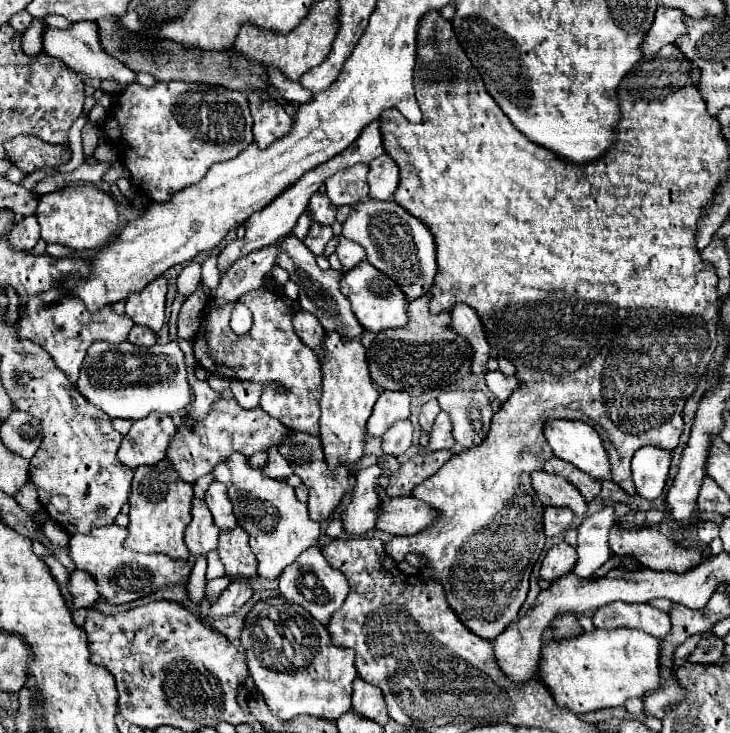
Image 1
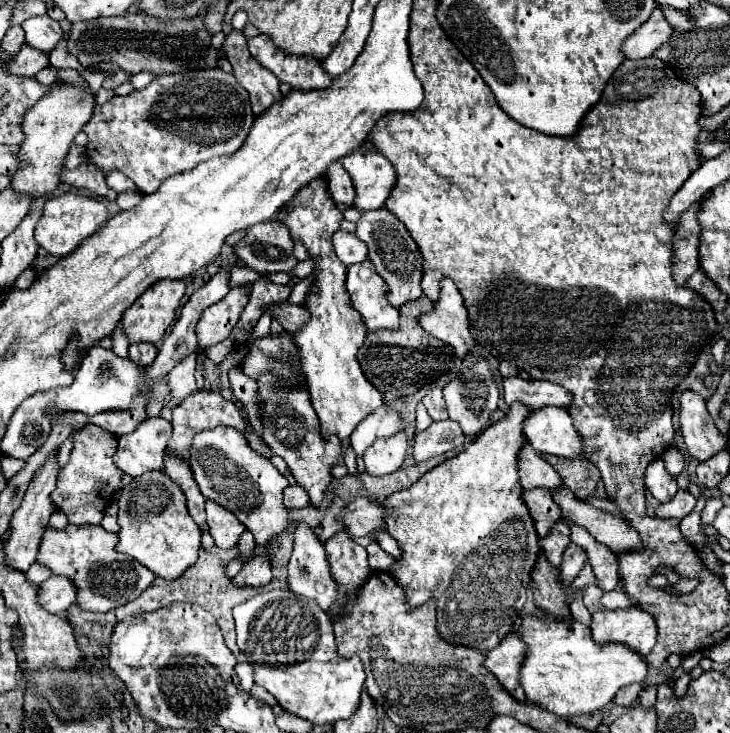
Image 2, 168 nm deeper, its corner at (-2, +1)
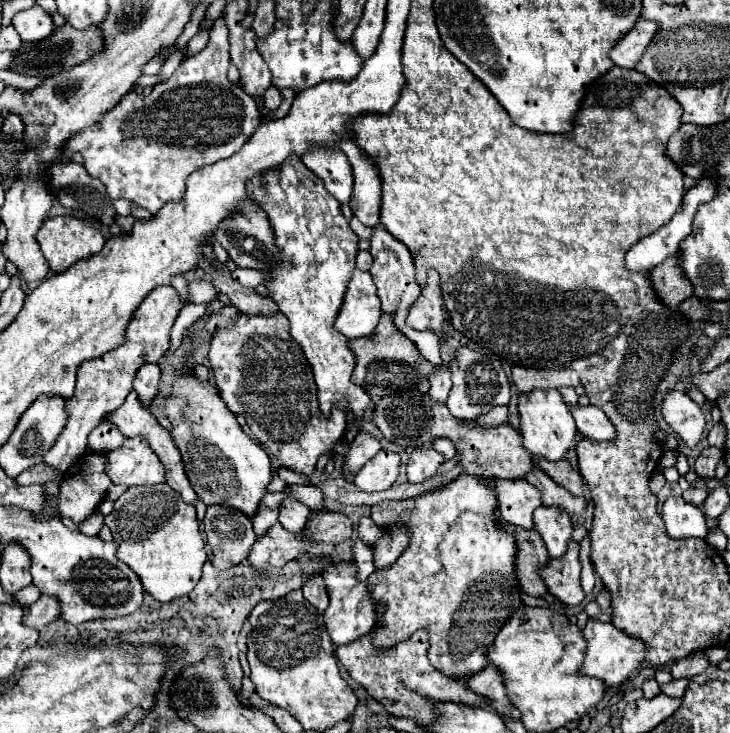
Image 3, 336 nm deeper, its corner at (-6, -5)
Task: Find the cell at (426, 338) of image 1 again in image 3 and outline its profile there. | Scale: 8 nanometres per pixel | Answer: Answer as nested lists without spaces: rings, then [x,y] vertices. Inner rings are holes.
[[[382,316],[380,324],[370,338],[348,340],[348,348],[356,356],[356,366],[352,372],[354,384],[360,384],[372,398],[384,396],[384,392],[404,392],[404,388],[416,388],[418,378],[428,378],[432,366],[420,356],[416,346],[394,326],[392,316]]]

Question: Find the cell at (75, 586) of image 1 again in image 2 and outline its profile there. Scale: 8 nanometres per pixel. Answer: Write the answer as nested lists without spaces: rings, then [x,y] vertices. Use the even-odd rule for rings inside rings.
[[[52,576],[42,582],[38,602],[52,614],[66,614],[76,602],[76,584],[66,576]]]

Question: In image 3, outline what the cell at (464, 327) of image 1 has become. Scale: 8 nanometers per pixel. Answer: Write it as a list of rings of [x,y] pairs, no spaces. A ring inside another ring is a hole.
[[[428,270],[426,286],[420,290],[420,296],[410,306],[408,316],[406,316],[406,324],[416,330],[432,328],[438,336],[442,336],[442,328],[444,328],[448,314],[446,314],[446,308],[442,306],[442,292],[440,292],[438,282],[440,282],[438,272]]]

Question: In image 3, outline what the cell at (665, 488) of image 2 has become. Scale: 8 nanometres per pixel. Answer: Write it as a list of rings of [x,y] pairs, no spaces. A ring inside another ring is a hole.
[[[670,496],[662,508],[666,534],[674,540],[682,538],[705,539],[708,534],[706,516],[698,506],[684,502],[682,496]]]

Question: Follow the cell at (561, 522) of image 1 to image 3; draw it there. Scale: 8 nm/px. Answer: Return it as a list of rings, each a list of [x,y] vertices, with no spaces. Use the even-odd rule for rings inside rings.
[[[496,478],[494,488],[502,518],[522,528],[534,528],[532,512],[542,506],[540,492],[536,492],[536,488],[532,488],[532,484],[528,484],[526,480]]]

